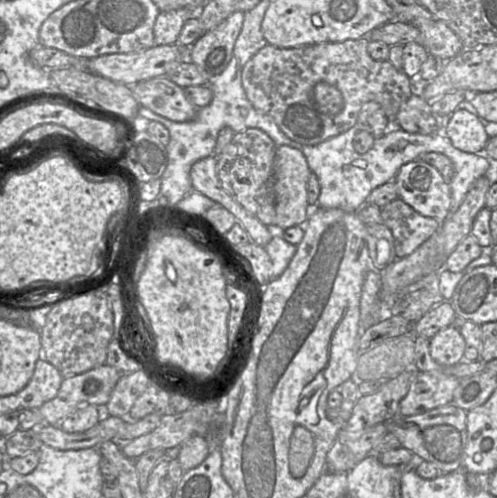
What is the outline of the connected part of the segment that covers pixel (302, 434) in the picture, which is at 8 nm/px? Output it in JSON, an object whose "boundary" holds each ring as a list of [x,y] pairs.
{"boundary":[[[296,426],[290,439],[289,468],[293,477],[301,478],[314,455],[312,433],[303,426]]]}

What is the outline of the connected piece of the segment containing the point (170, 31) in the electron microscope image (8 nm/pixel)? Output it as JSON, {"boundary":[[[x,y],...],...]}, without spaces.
{"boundary":[[[186,8],[160,11],[153,27],[155,45],[171,45],[177,43],[183,25],[197,11]]]}

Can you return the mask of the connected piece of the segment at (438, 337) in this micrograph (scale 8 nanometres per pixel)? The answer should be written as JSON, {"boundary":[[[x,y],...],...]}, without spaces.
{"boundary":[[[455,325],[439,330],[430,341],[430,355],[444,367],[454,366],[464,360],[465,340]]]}

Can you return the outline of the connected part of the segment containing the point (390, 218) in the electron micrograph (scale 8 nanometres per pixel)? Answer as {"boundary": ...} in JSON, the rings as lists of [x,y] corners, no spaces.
{"boundary":[[[399,197],[381,208],[381,217],[392,233],[397,259],[413,253],[442,223],[419,214]]]}

